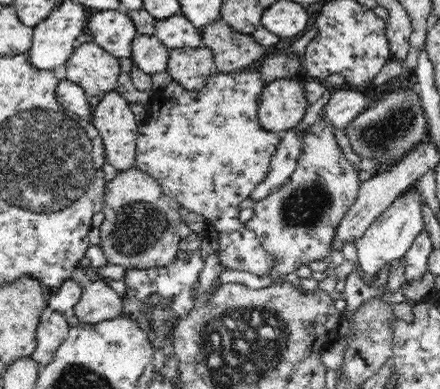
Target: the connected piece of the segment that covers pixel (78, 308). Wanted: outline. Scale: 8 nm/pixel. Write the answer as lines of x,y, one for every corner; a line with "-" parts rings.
82,267
73,270
70,277
83,287
83,294
71,311
81,324
97,324
122,314
123,299
103,278
90,281

